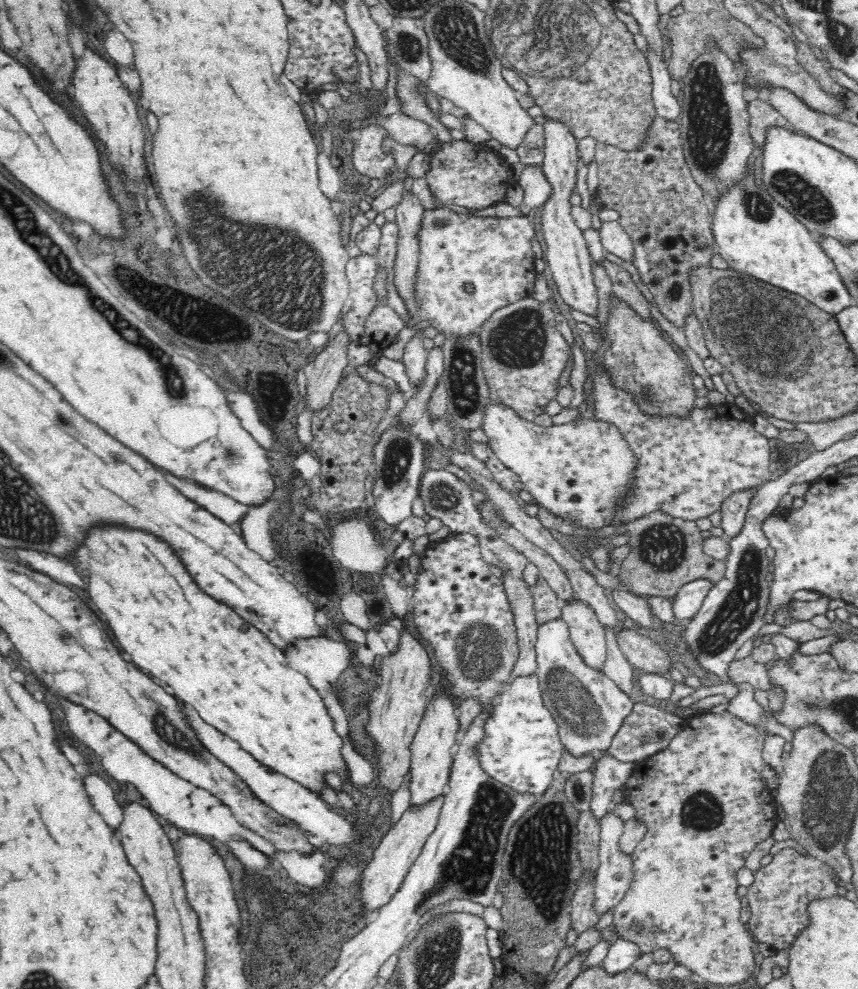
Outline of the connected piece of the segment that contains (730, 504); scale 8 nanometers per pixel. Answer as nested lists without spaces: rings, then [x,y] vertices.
[[[742,490],[739,493],[732,494],[721,506],[722,520],[720,528],[726,531],[726,539],[729,540],[740,534],[746,511],[750,502],[750,497],[753,495],[753,490]]]

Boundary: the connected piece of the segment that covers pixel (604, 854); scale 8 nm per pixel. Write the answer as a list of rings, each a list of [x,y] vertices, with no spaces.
[[[611,809],[599,819],[601,828],[599,842],[600,866],[598,866],[596,876],[596,890],[594,890],[596,902],[594,907],[596,907],[598,913],[604,914],[622,900],[622,897],[626,894],[628,888],[630,888],[630,884],[634,882],[635,869],[631,855],[622,851],[619,843],[623,833],[624,820],[618,814],[614,814]]]

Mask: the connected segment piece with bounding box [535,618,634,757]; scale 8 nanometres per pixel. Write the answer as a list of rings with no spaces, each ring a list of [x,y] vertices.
[[[561,618],[550,619],[537,626],[535,653],[535,673],[540,679],[543,701],[555,714],[564,747],[571,751],[573,757],[606,751],[634,702],[604,673],[586,666],[571,641],[568,625]]]

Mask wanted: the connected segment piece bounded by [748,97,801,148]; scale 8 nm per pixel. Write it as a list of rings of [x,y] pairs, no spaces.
[[[759,97],[748,101],[748,114],[750,114],[751,118],[750,134],[755,140],[756,146],[760,146],[760,148],[764,148],[764,144],[766,144],[766,132],[768,132],[770,126],[771,128],[777,126],[778,128],[801,133],[770,102],[766,102],[766,100],[762,100]]]

